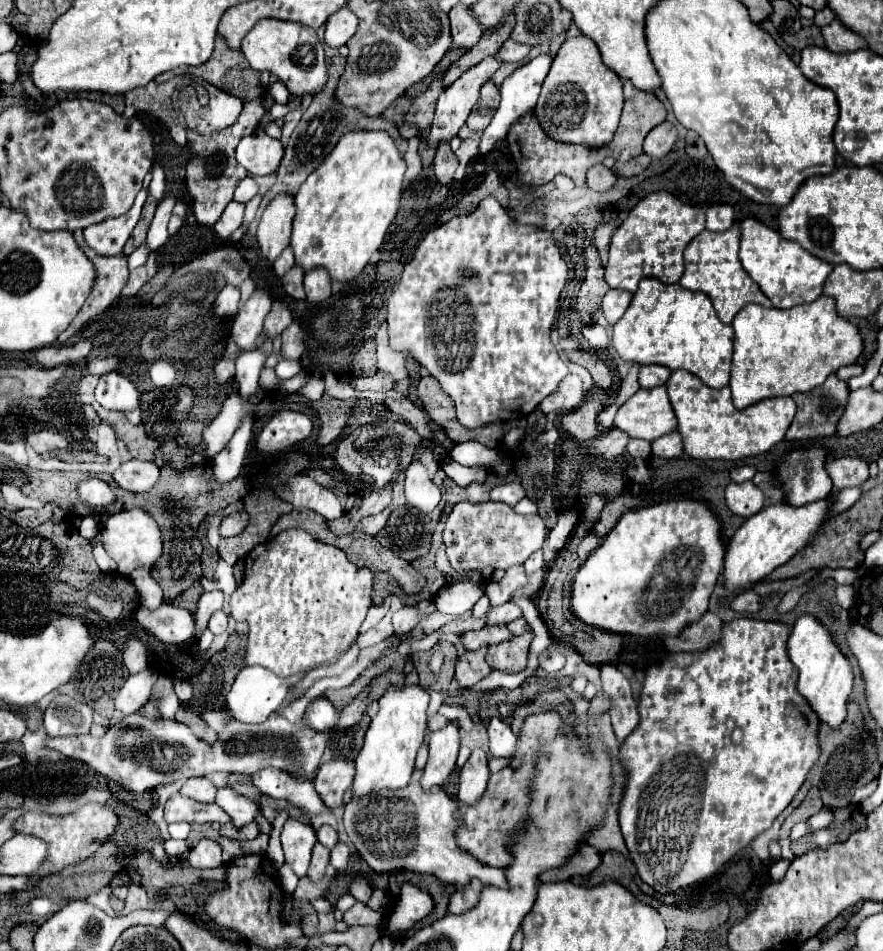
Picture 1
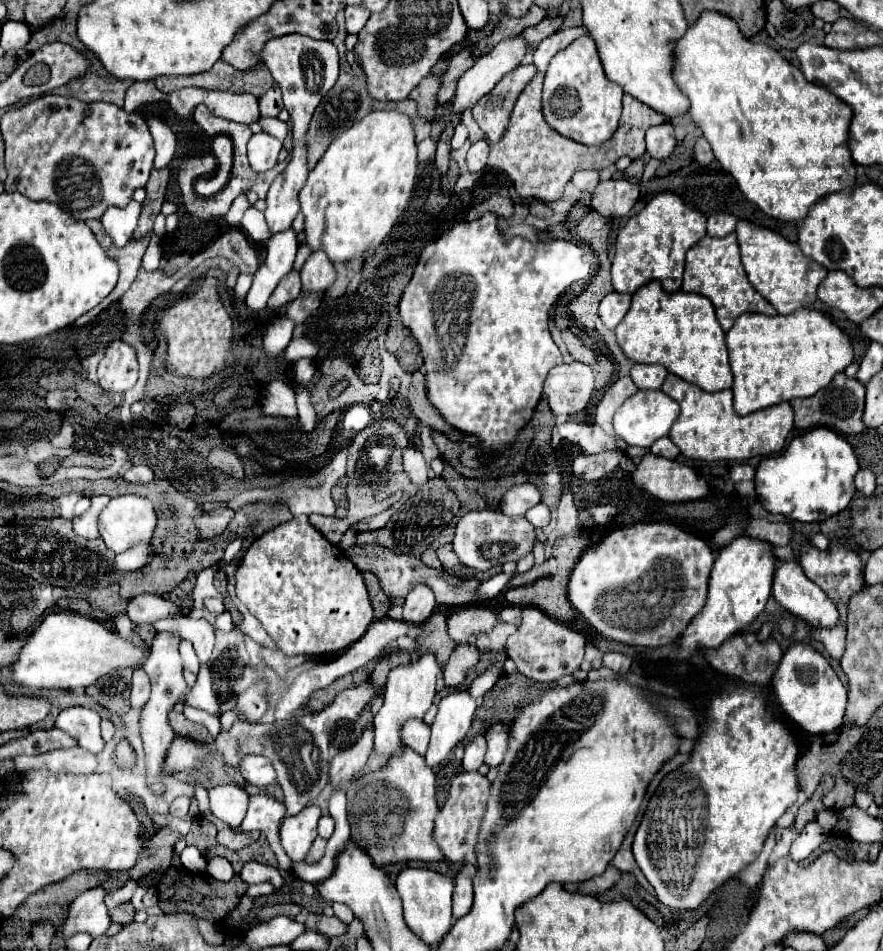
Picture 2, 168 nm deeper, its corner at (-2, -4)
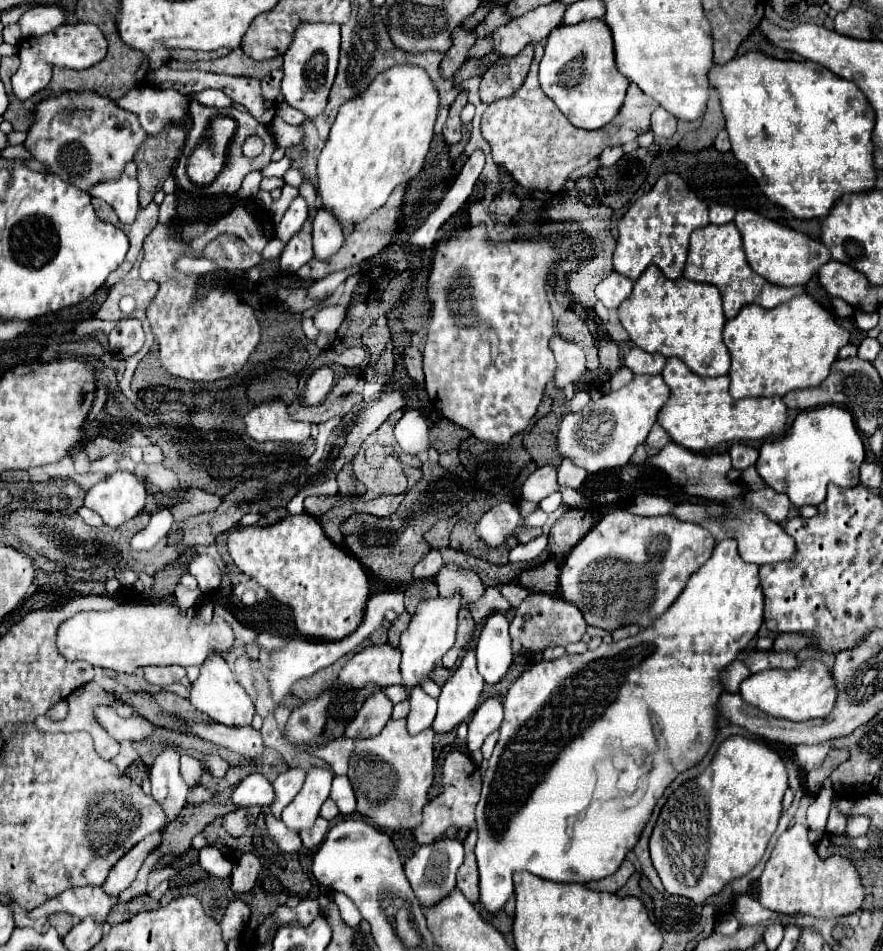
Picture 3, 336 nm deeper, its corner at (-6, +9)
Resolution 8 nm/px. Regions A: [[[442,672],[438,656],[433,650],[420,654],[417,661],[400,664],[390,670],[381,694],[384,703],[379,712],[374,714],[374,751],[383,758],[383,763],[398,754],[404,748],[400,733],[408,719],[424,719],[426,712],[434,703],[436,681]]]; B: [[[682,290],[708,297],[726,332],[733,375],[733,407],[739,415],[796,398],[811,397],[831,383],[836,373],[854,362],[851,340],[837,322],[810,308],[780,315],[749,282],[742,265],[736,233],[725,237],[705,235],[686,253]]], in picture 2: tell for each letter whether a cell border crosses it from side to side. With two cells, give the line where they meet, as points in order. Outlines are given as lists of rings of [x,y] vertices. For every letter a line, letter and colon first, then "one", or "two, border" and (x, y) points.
A: one
B: two, border (778, 314), (766, 315), (761, 312), (743, 312), (733, 322), (728, 332)

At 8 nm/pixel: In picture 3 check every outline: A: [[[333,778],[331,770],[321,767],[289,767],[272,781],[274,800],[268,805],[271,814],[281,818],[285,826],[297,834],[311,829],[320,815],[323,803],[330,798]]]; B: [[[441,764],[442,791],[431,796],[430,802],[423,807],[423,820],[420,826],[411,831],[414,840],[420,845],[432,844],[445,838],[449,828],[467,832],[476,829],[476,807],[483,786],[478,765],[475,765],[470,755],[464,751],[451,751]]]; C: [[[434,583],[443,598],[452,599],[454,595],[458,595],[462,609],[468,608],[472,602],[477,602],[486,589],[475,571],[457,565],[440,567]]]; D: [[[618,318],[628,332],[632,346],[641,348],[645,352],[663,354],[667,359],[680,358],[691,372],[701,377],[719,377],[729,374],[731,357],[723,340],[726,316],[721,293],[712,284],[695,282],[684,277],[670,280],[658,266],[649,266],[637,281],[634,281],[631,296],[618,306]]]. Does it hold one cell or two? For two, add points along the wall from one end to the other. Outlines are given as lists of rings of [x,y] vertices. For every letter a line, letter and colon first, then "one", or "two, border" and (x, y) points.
A: two, border (307, 768), (300, 790), (282, 810), (280, 817)
B: one
C: one
D: one

